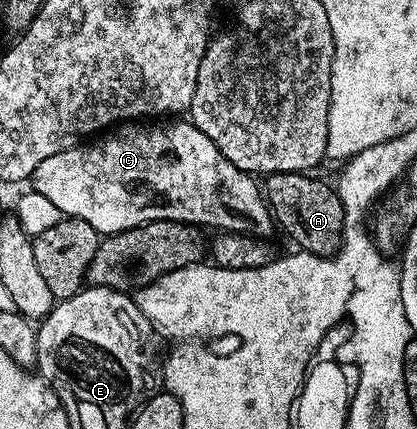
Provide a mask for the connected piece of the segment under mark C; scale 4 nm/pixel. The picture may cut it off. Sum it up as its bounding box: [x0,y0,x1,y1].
[30,121,274,237]

